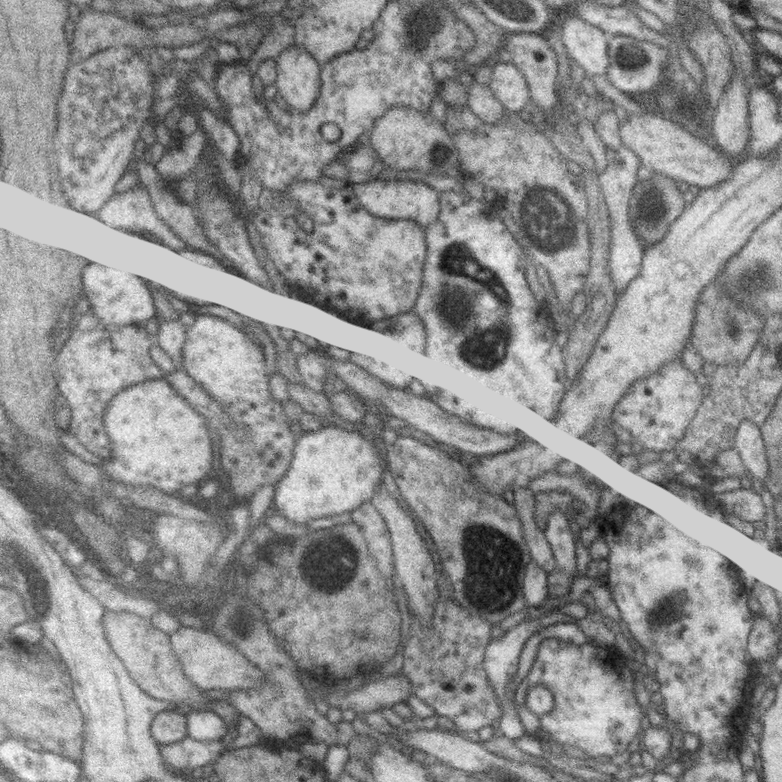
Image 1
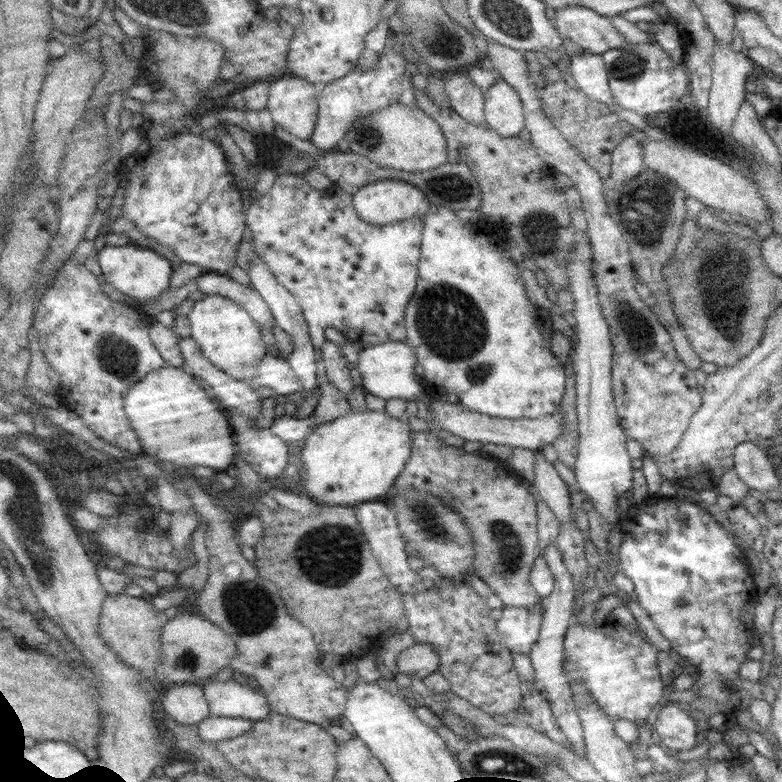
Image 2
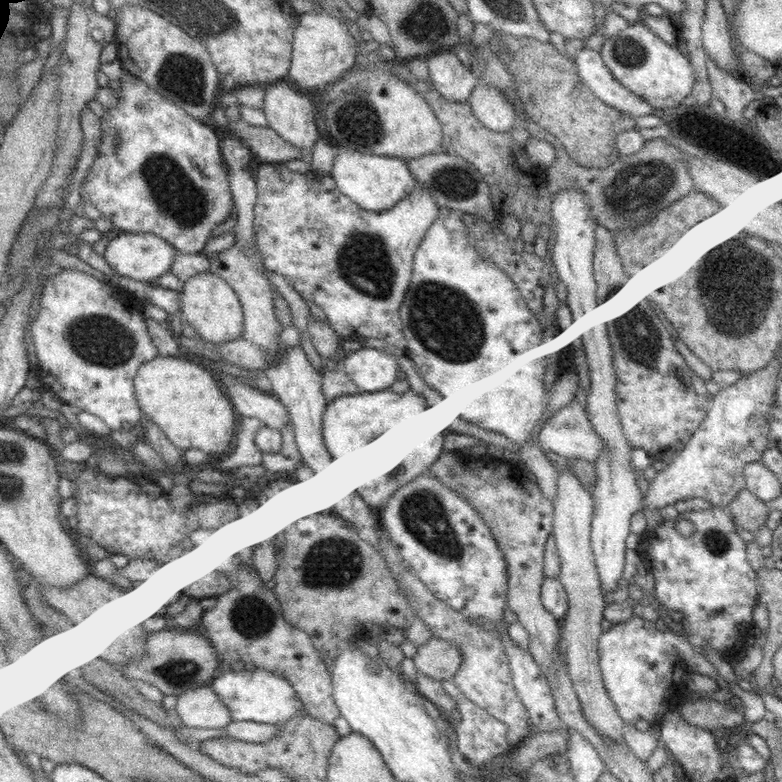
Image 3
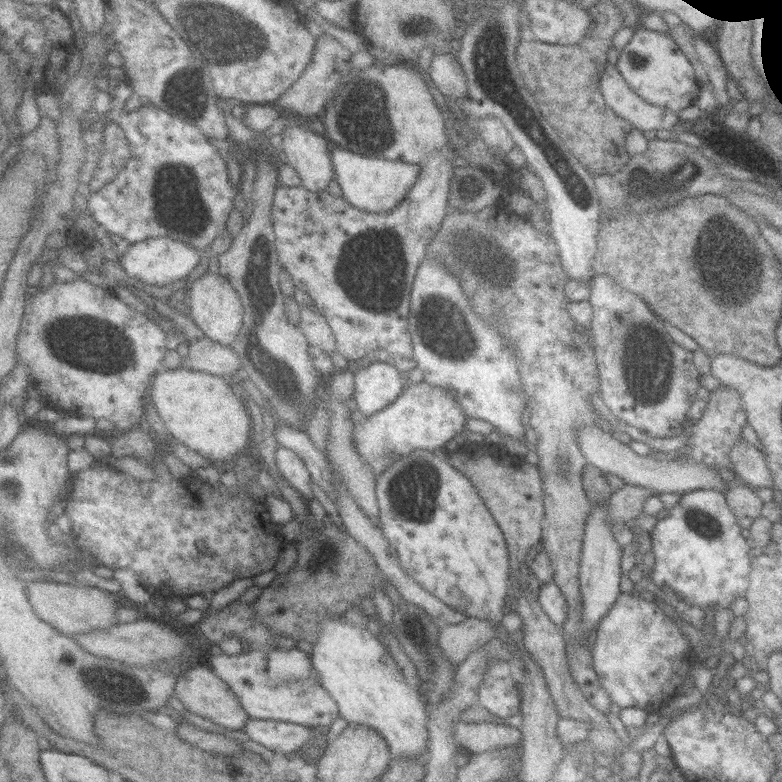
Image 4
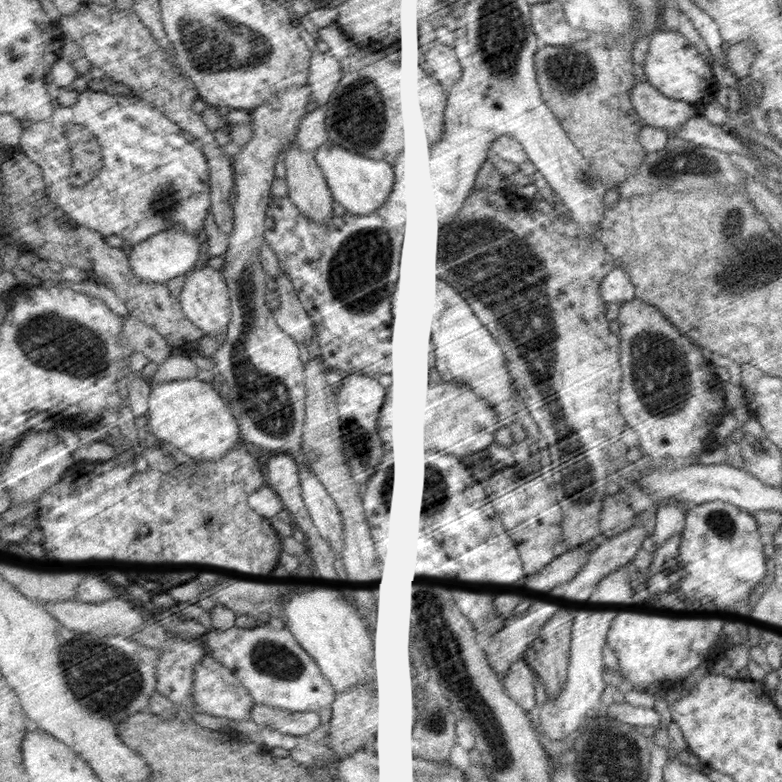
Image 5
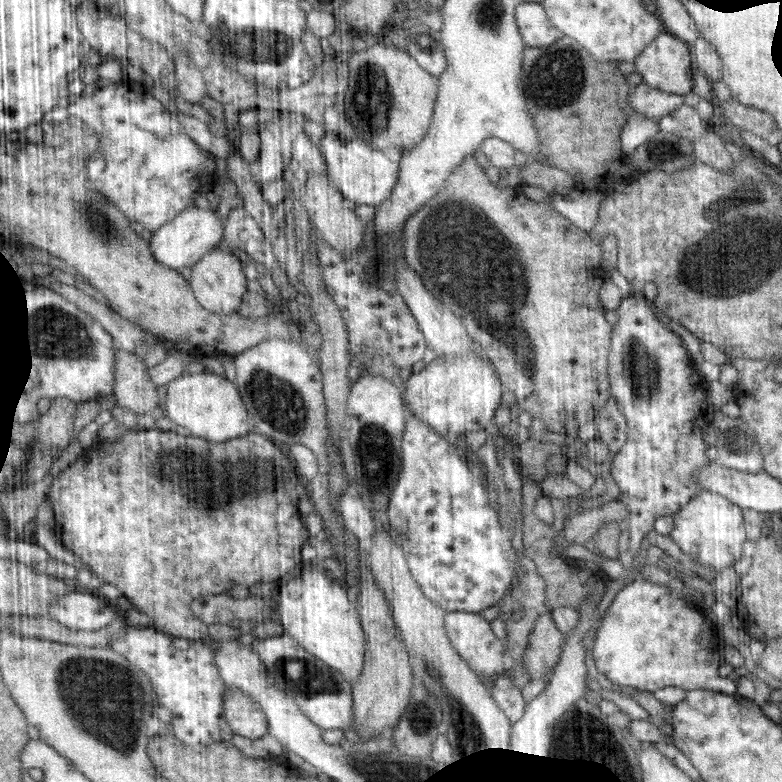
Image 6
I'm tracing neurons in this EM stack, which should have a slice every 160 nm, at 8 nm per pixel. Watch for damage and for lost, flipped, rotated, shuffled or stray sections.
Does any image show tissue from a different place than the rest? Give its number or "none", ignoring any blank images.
none

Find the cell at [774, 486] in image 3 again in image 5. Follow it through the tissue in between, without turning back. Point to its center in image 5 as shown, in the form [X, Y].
[761, 458]

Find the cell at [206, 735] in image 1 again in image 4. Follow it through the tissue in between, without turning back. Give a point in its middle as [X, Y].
[271, 685]

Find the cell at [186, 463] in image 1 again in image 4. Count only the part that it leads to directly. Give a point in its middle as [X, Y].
[199, 410]

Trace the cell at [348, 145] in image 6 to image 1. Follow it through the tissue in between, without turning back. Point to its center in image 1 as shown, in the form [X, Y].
[402, 200]

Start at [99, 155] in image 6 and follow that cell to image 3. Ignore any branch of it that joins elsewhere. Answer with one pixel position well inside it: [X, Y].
[159, 171]

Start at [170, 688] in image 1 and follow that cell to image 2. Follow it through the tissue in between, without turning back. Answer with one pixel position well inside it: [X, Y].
[132, 627]

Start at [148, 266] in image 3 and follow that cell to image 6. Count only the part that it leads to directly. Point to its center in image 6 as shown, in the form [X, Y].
[180, 243]

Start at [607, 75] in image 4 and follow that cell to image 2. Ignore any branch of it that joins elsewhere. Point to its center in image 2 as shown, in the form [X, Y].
[588, 69]

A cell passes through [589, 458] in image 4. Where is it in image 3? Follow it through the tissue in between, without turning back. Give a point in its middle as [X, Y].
[568, 434]

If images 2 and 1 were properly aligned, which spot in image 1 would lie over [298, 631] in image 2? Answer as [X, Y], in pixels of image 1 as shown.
[288, 651]

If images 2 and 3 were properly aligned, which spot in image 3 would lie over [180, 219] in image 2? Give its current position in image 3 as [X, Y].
[172, 207]

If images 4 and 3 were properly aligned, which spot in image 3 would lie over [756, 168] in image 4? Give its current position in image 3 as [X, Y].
[751, 160]

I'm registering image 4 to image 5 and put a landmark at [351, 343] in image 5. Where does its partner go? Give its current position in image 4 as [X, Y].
[367, 337]

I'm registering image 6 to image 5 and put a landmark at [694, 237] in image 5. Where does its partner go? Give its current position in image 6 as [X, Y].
[679, 230]

